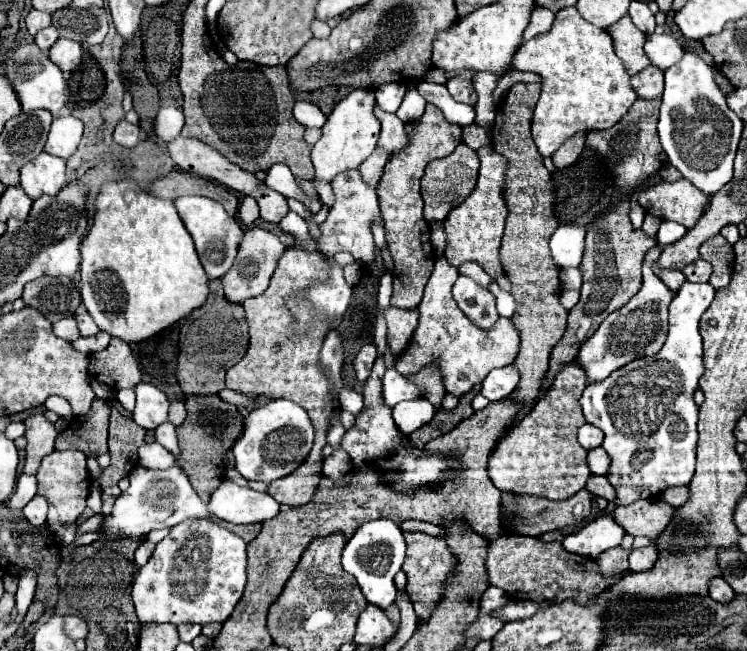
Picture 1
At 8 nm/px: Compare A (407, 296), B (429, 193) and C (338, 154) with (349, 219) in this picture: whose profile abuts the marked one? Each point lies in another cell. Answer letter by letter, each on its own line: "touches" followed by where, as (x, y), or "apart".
A: touches (378, 200)
B: apart
C: touches (341, 172)

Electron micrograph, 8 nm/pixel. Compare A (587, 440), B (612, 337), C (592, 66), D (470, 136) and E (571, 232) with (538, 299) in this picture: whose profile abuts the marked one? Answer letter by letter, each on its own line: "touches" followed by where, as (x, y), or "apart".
A: apart
B: apart
C: touches (531, 123)
D: touches (489, 136)
E: touches (550, 249)

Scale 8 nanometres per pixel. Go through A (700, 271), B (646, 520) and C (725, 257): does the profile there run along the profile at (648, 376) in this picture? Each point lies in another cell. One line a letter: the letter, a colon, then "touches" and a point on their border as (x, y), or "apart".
A: touches (697, 282)
B: touches (628, 505)
C: touches (712, 286)

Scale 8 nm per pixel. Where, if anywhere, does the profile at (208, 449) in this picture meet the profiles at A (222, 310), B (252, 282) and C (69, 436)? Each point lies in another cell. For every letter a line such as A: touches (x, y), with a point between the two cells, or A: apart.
A: touches (202, 394)
B: apart
C: apart

